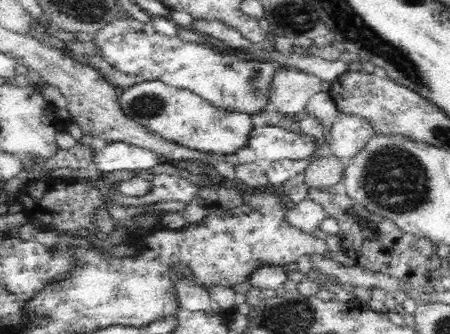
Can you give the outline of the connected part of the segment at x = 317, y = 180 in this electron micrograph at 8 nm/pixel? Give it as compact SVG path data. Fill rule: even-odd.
M334 155L316 158L303 170L304 182L308 187L328 191L342 178L345 167Z

